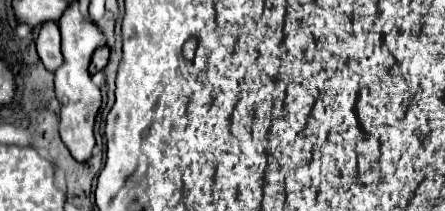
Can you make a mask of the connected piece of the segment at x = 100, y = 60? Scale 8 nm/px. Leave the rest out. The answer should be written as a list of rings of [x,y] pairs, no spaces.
[[[102,46],[102,48],[98,48],[98,50],[94,52],[94,56],[92,56],[92,68],[94,68],[94,72],[96,72],[96,70],[102,70],[102,68],[106,66],[108,54],[110,54],[110,48],[108,48],[108,46]]]

